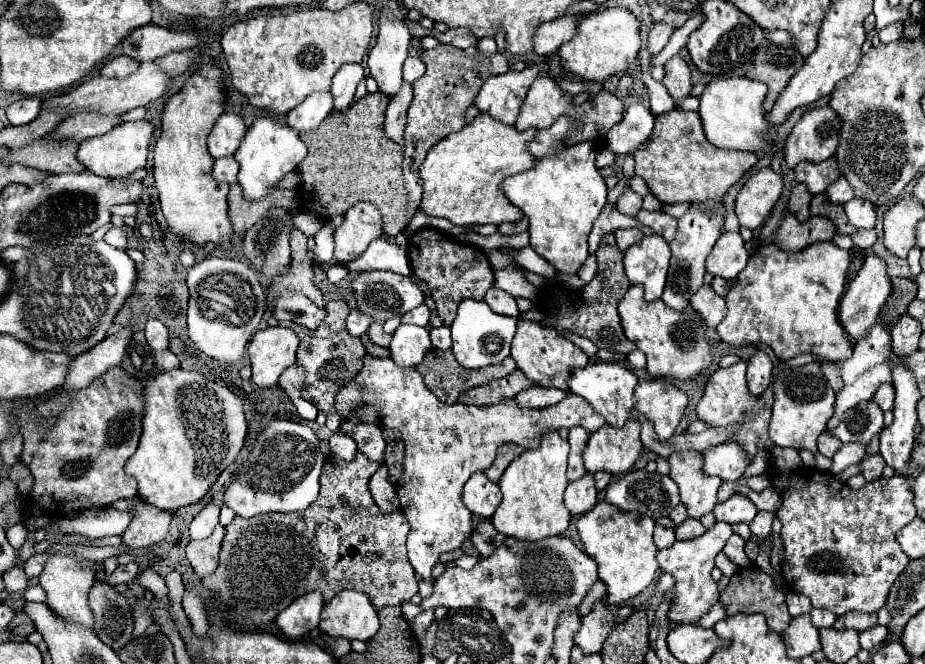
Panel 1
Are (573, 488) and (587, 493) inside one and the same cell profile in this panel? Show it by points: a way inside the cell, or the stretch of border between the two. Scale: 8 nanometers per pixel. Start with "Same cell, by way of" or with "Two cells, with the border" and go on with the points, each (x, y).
Same cell, by way of (581, 490)

